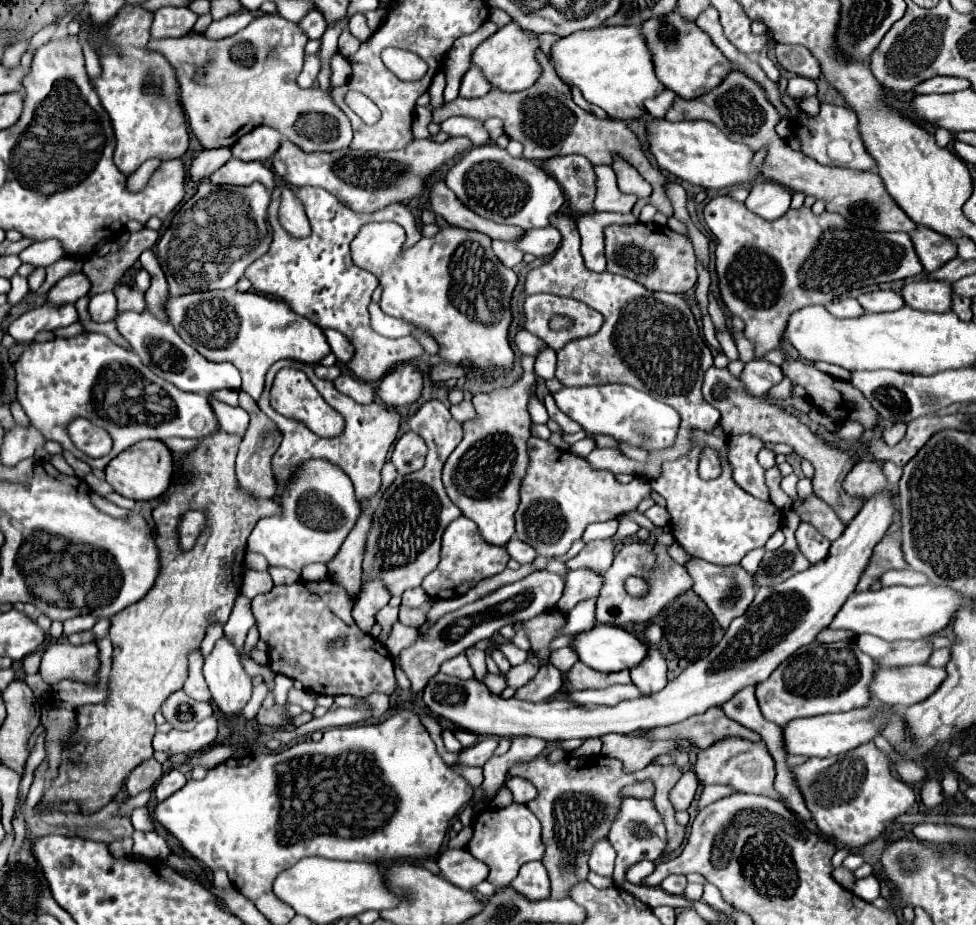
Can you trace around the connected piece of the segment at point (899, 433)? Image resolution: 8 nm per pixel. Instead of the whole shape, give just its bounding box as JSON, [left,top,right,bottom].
[882,424,906,446]

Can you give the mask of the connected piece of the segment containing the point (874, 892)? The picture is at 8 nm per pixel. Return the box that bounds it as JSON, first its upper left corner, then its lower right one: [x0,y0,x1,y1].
[852,876,880,902]

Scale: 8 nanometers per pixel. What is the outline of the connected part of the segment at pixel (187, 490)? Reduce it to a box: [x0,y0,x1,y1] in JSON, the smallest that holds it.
[40,432,278,814]

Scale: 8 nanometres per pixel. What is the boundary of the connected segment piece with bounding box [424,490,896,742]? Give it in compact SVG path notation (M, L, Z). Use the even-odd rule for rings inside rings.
M882 490L874 494L862 510L856 514L844 534L832 542L826 560L810 566L786 582L760 588L748 610L738 616L724 638L712 648L712 652L690 664L676 680L668 682L664 690L650 696L620 702L612 708L578 708L570 700L546 700L546 702L522 702L516 698L504 700L492 694L476 678L460 680L446 674L436 674L424 688L424 702L432 714L450 720L468 732L490 736L536 736L542 740L568 740L568 738L598 738L610 732L632 734L636 730L654 730L660 726L678 724L694 714L702 714L712 706L722 706L736 692L746 686L764 682L788 656L800 646L810 644L820 630L830 626L846 598L854 592L860 574L866 570L872 556L872 548L884 538L886 530L894 522L896 494Z

